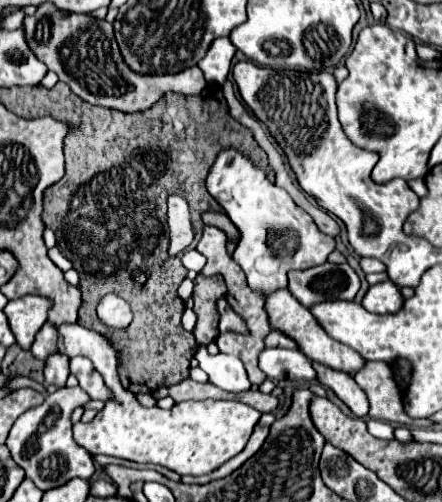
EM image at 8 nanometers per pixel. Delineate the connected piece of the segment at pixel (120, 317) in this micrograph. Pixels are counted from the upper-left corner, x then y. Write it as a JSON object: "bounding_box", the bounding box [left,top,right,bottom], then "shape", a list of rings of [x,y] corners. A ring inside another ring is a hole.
{"bounding_box":[97,295,133,329],"shape":[[[105,295],[101,303],[97,305],[97,315],[101,323],[105,323],[107,327],[115,327],[115,329],[129,327],[133,319],[129,305],[119,295]]]}

